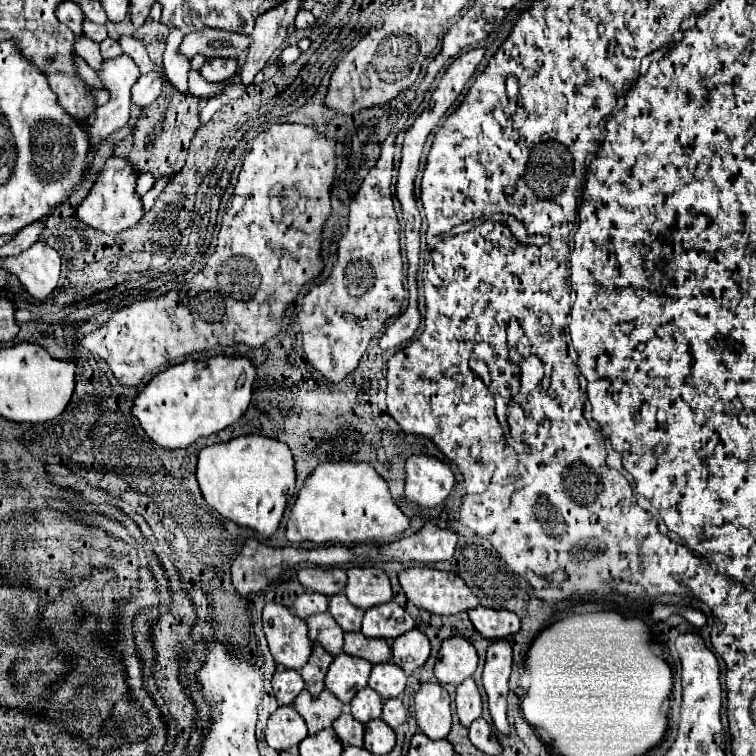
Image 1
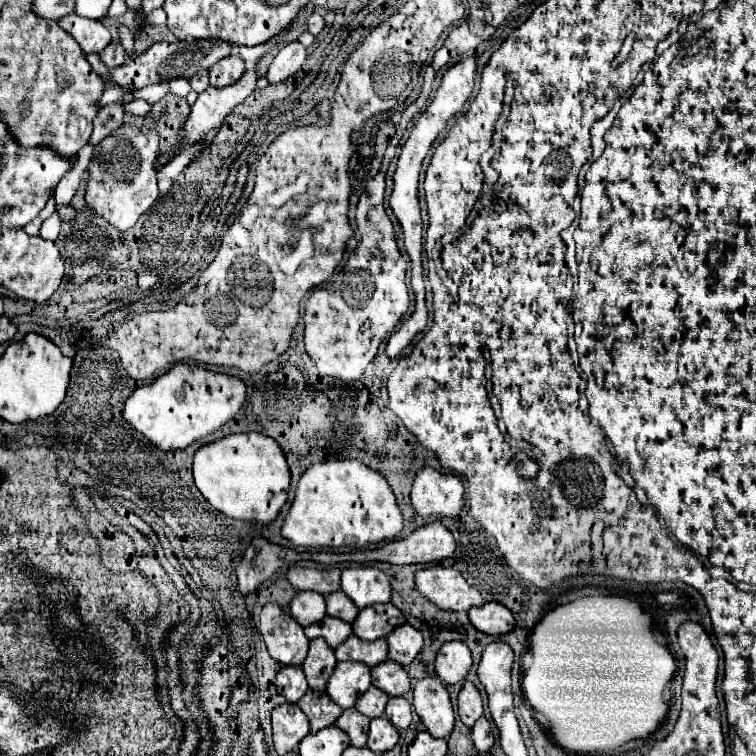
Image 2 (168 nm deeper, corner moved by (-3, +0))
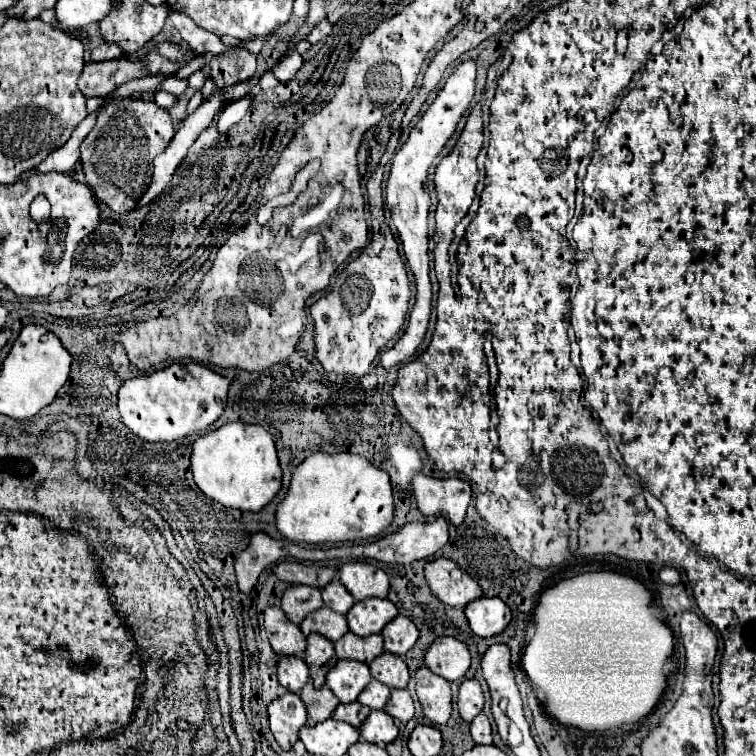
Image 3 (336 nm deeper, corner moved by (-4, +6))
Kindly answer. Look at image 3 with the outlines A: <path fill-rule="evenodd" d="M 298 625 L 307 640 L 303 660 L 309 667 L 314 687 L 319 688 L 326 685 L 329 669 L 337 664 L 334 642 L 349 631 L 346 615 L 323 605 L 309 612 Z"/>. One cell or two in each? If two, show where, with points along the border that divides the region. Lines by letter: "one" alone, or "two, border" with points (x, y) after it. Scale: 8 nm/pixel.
A: two, border (305, 636), (316, 632), (324, 635), (333, 643)

